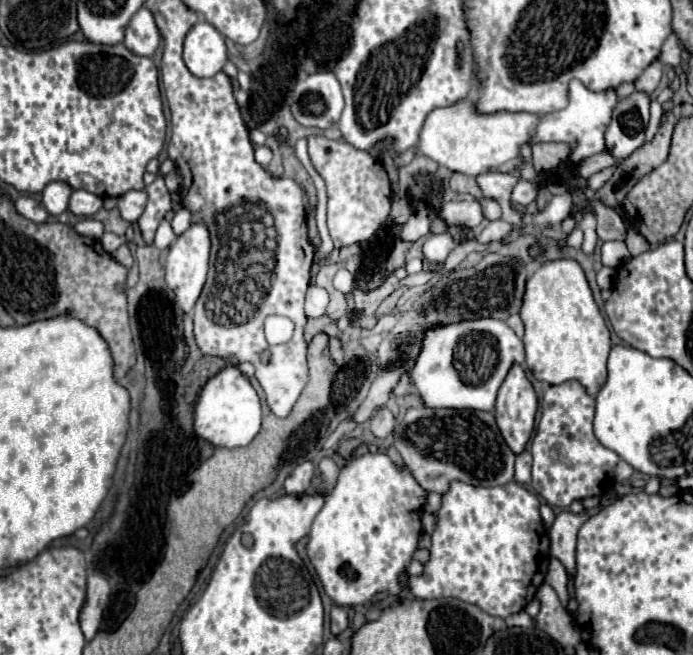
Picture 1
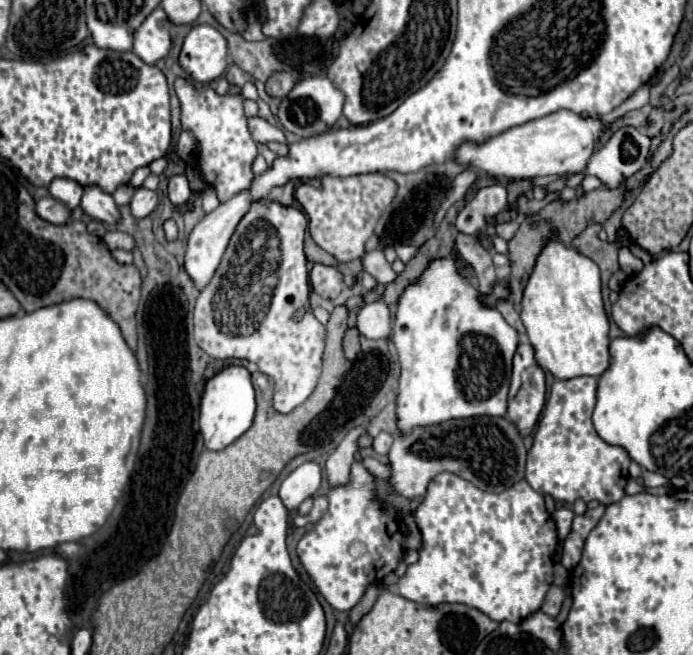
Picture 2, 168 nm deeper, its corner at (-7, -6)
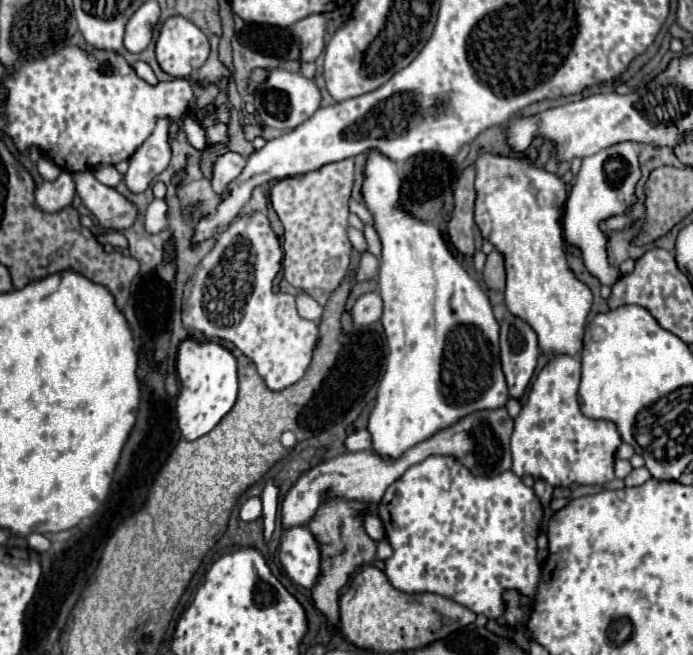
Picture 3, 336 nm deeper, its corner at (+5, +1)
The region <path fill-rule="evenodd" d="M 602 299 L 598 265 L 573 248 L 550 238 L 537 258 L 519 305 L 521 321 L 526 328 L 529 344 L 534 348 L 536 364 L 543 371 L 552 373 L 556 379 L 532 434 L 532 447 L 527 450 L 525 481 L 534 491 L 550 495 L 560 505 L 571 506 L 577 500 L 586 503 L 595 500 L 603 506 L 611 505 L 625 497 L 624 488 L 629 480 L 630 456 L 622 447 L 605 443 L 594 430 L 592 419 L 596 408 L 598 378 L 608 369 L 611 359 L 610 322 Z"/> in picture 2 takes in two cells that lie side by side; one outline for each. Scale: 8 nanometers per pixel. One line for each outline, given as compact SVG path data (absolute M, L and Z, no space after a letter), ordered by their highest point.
M550 238L537 258L532 275L524 288L519 309L522 324L529 337L529 344L534 348L536 364L543 371L552 373L556 380L582 376L599 378L608 369L611 359L609 356L611 339L608 335L610 322L602 299L598 265L573 248Z
M582 376L568 380L556 380L551 386L549 398L545 401L541 418L532 434L533 443L527 450L525 481L542 495L550 495L560 505L571 506L577 500L598 501L603 506L611 505L625 497L626 484L629 480L630 456L622 449L608 445L596 433L593 425L593 410L596 408L598 378Z

